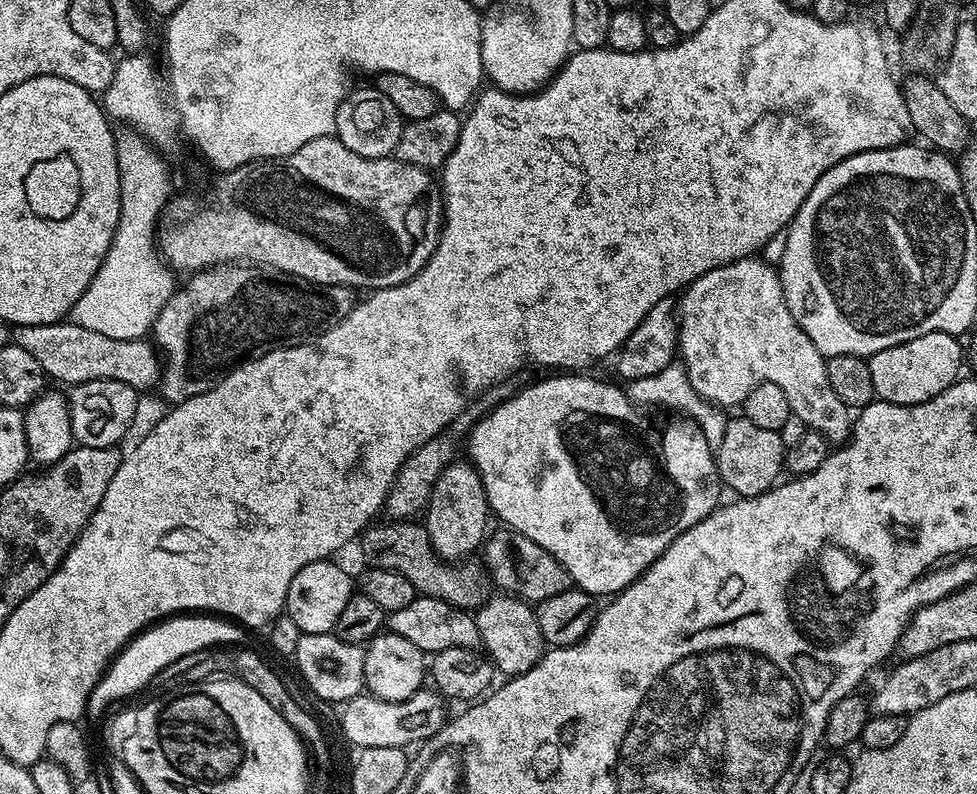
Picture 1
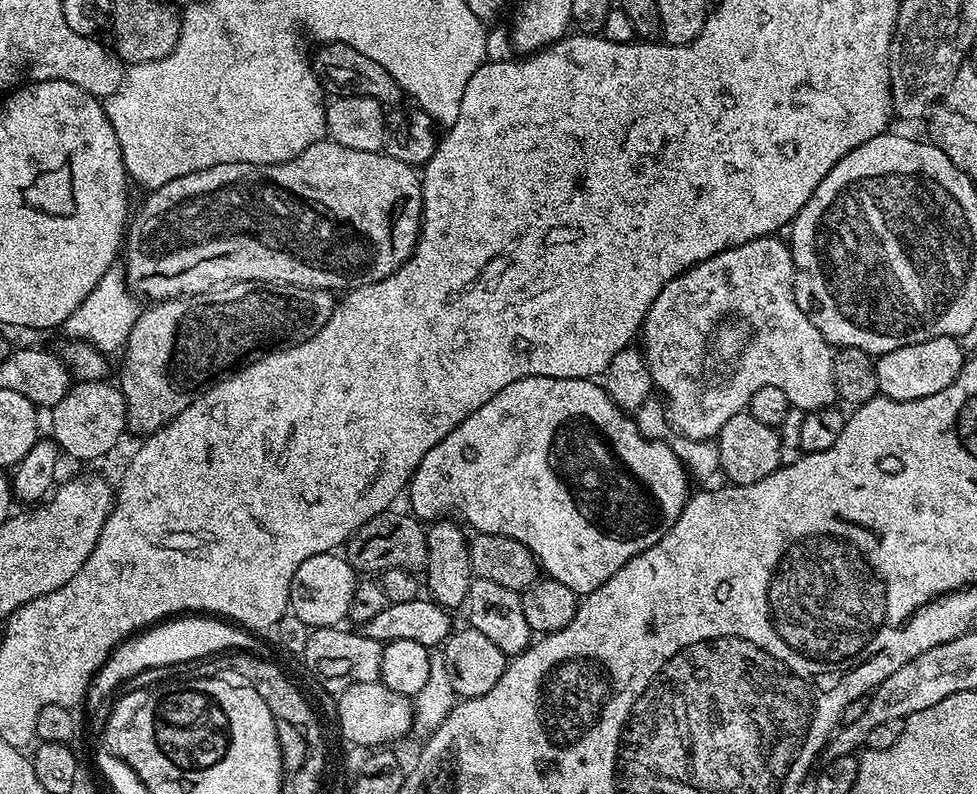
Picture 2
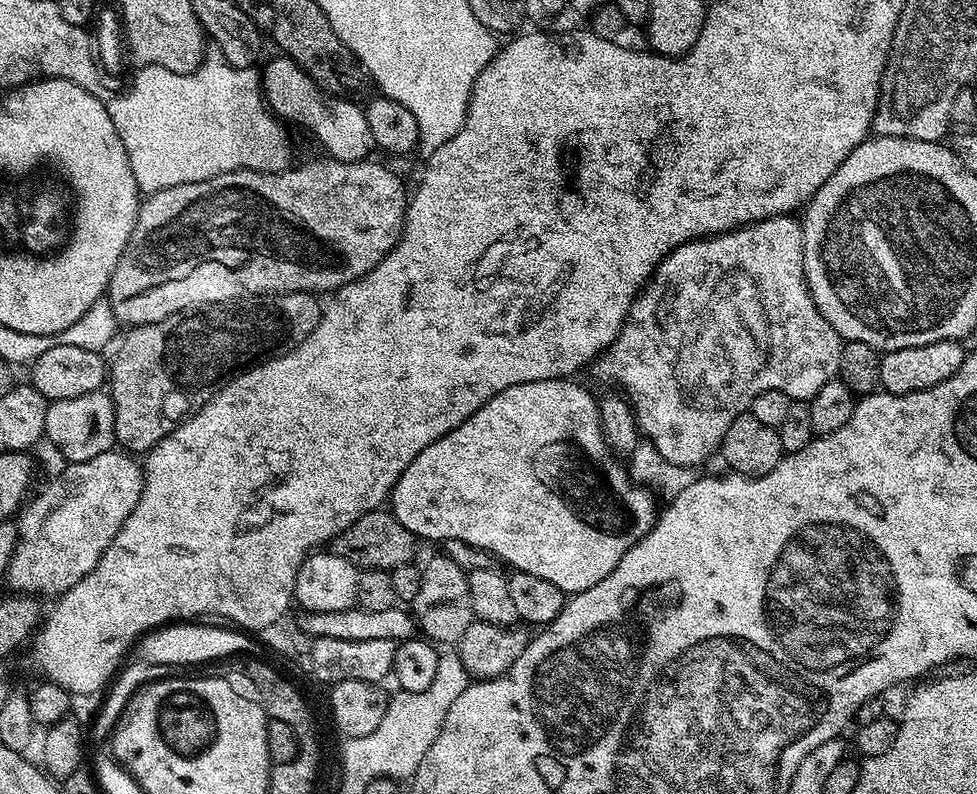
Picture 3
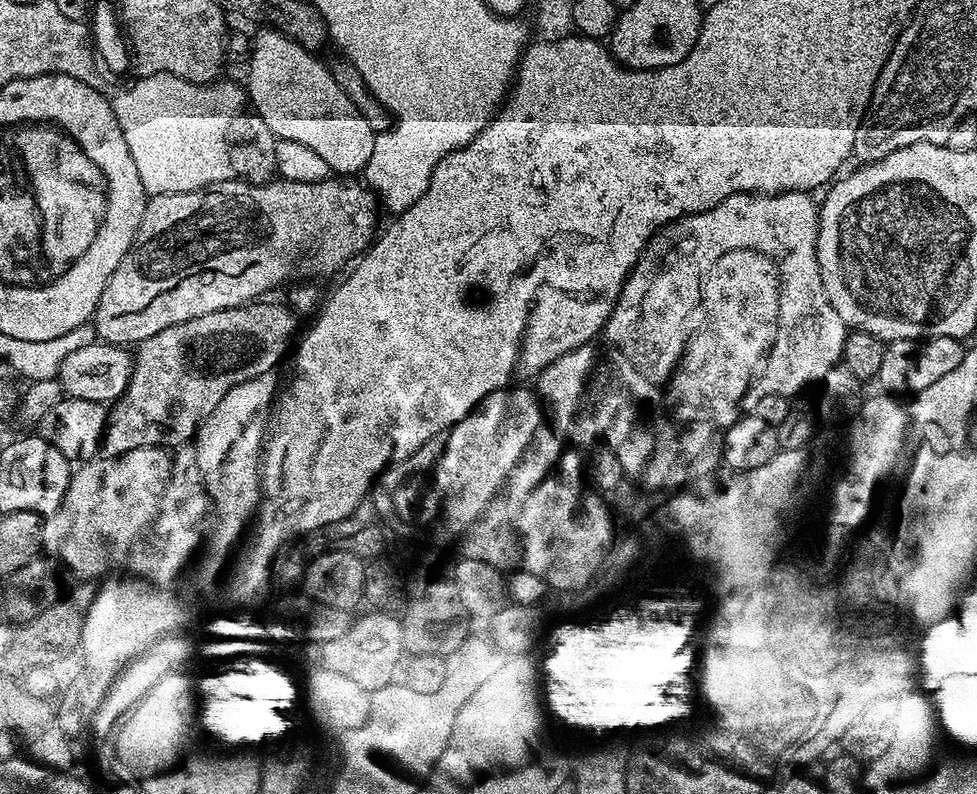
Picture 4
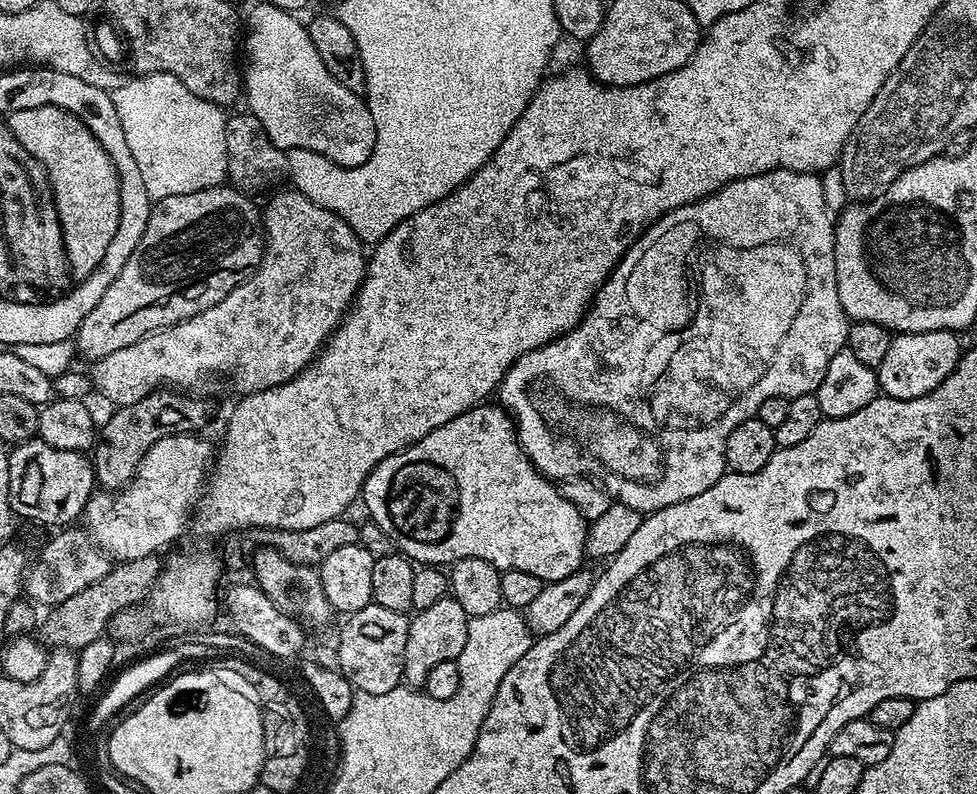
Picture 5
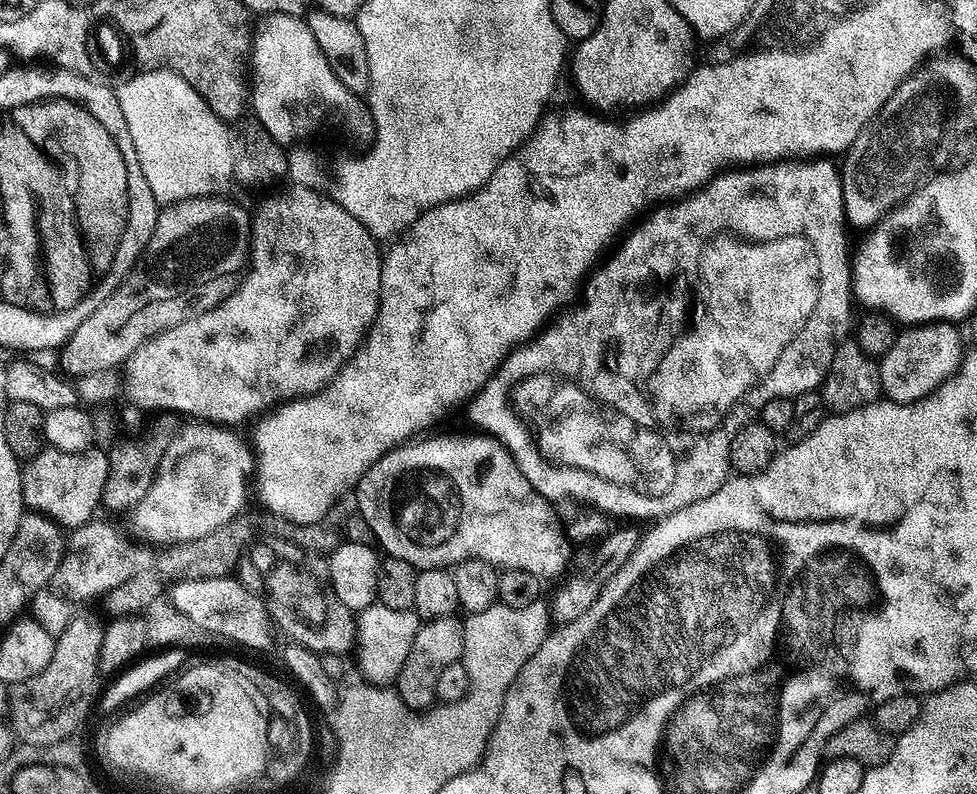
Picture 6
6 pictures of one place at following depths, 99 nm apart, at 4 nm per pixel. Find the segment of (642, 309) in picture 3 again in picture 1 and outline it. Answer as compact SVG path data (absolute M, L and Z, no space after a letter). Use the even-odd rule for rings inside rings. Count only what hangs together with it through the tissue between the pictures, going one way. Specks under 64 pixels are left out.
M747 256L744 260L718 266L683 289L680 298L678 356L684 373L688 375L690 386L694 386L703 400L724 410L728 410L731 404L743 405L746 391L744 376L756 376L752 378L774 382L774 386L784 391L793 416L802 418L805 429L822 434L832 446L843 445L849 439L854 423L853 413L842 402L842 398L834 394L834 386L830 386L827 359L820 353L818 346L814 346L814 342L806 338L794 314L790 314L790 306L786 306L786 298L780 285L779 271L773 265L763 258Z

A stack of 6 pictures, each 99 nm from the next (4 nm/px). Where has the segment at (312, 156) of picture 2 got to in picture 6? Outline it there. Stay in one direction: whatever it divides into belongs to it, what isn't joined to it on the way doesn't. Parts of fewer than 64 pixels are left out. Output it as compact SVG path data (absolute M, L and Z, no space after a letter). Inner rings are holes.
M223 195L190 197L159 209L148 244L128 277L59 349L58 368L65 377L79 378L98 370L119 369L128 363L134 350L152 336L210 310L230 295L246 268L250 251L250 212L248 208L239 208L234 201L224 199Z

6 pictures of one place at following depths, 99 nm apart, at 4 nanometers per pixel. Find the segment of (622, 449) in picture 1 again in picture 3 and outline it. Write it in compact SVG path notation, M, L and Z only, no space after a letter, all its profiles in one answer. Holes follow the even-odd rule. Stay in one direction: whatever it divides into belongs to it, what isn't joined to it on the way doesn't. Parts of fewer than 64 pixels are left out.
M572 378L562 380L539 380L538 382L522 382L518 386L510 386L502 390L502 394L494 394L490 402L486 402L466 422L462 422L450 434L438 438L398 478L398 482L392 487L390 497L390 511L393 516L410 530L410 534L424 540L435 540L441 542L446 539L457 539L469 543L470 546L481 548L497 561L505 560L509 569L526 574L538 574L538 578L546 578L546 582L554 582L566 594L575 594L582 590L590 590L630 550L643 536L656 524L658 507L656 508L657 497L647 487L641 486L632 479L629 469L619 464L616 452L609 447L607 438L604 437L603 422L600 421L600 405L597 397L594 398L577 381Z

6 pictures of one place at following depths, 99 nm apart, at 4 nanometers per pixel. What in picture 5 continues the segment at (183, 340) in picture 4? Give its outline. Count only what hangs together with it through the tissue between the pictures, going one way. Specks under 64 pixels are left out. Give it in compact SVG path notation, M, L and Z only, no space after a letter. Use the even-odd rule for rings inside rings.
M176 390L152 392L142 402L131 404L129 408L117 407L108 421L103 421L98 432L98 443L95 445L94 467L96 483L104 490L125 488L135 476L146 450L167 436L196 434L208 424L208 416L199 404L199 399Z

